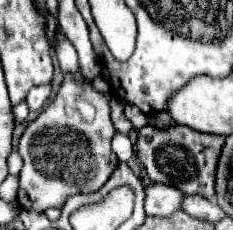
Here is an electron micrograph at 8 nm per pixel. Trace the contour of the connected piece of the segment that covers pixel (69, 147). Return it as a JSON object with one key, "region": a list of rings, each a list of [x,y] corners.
{"region":[[[56,33],[56,39],[56,57],[60,61],[60,69],[66,73],[64,85],[54,101],[26,127],[18,143],[18,153],[24,159],[18,203],[22,209],[38,213],[46,211],[48,207],[60,209],[70,195],[98,191],[118,165],[118,157],[110,149],[112,135],[116,133],[110,121],[110,95],[98,93],[88,81],[82,87],[72,79],[70,73],[80,75],[76,49],[64,35]]]}

